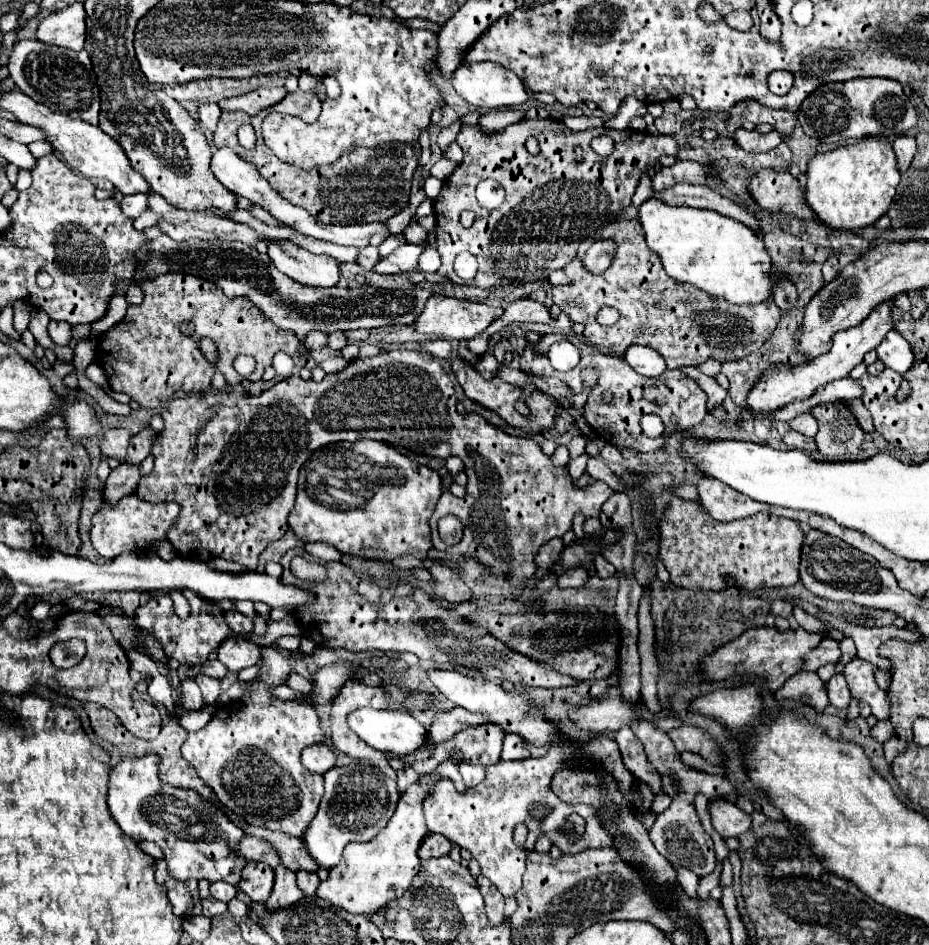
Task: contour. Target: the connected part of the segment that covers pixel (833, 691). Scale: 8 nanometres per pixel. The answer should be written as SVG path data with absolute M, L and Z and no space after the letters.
M836 674L836 676L828 682L828 698L830 698L830 704L832 704L836 710L848 708L852 696L850 696L850 690L848 690L846 680L844 680L842 674Z

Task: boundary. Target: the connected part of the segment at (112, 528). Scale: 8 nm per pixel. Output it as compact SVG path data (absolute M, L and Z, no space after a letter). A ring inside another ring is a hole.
M136 494L124 496L114 508L102 506L96 516L92 518L92 544L98 550L98 554L106 560L112 560L122 552L134 552L134 550L146 550L154 540L164 540L166 532L176 520L180 508L176 502L164 502L164 504L150 504L144 500L138 500Z

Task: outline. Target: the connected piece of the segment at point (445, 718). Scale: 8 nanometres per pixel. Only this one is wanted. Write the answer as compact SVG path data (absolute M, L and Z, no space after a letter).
M454 708L452 712L438 712L430 730L430 742L440 744L464 728L488 724L488 722L490 720L486 714L474 714L474 712L468 712L466 708Z

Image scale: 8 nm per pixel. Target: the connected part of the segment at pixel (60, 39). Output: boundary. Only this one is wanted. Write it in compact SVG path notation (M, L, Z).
M80 2L66 6L64 10L52 12L38 24L36 38L44 44L54 44L78 52L84 48L84 38L86 38L84 18L86 14Z

